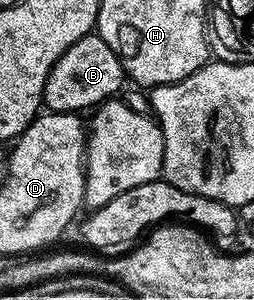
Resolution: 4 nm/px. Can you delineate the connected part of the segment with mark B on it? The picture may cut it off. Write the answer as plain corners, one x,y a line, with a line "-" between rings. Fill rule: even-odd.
82,36
51,68
49,78
45,82
43,91
43,103
49,112
74,112
86,113
94,110
105,100
118,97
125,84
123,63
113,54
109,42
105,42
98,36
-
120,87
120,88
119,88

